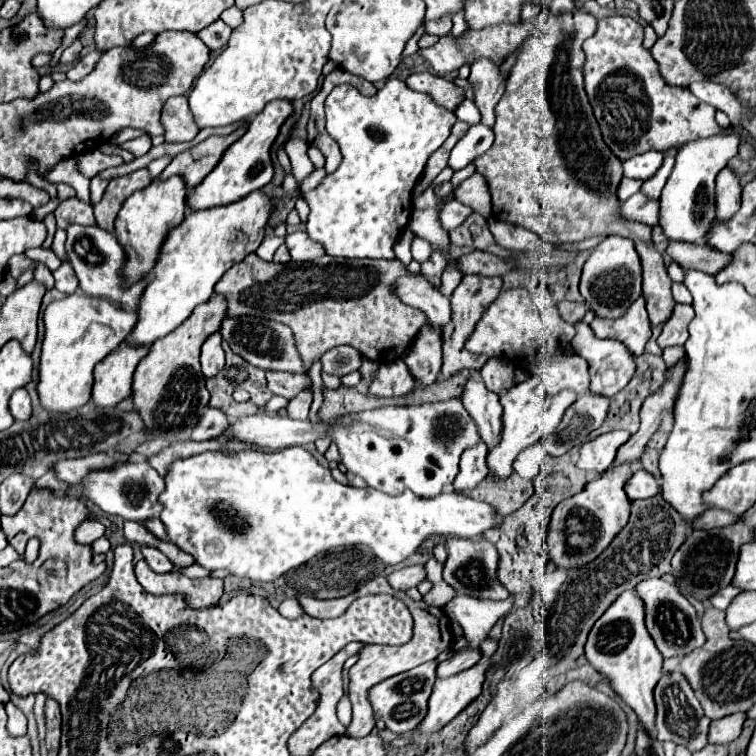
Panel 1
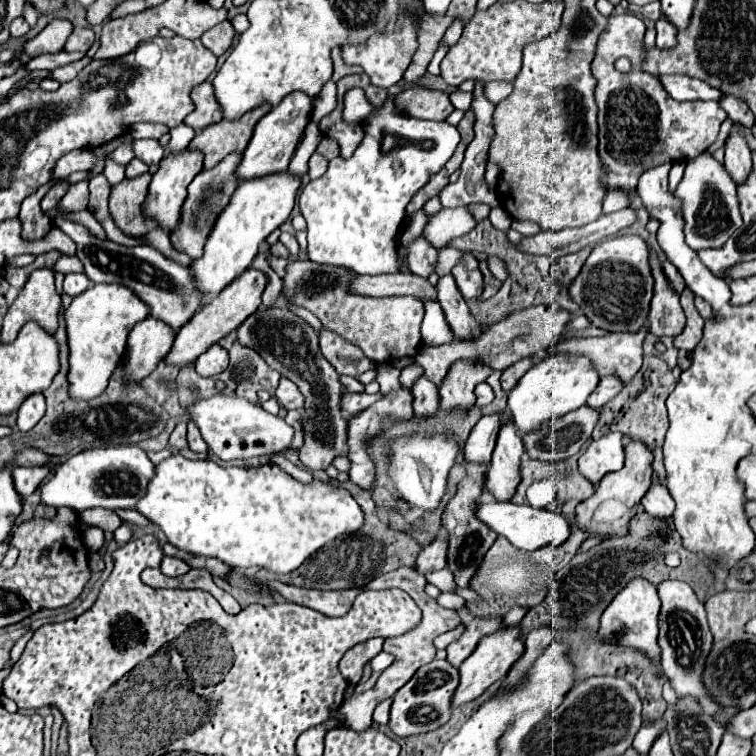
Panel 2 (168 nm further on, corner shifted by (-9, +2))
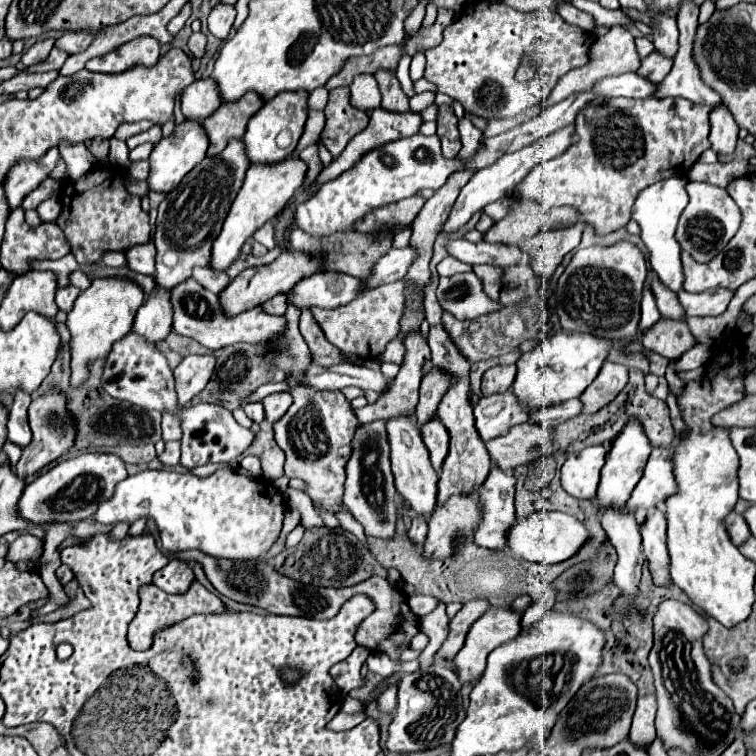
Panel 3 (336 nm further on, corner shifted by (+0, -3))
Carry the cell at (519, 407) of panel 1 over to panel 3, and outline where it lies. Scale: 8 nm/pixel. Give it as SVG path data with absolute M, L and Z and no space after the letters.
M561 330L519 358L517 378L511 390L517 396L519 404L527 408L529 414L545 406L557 406L565 400L579 398L585 392L585 388L595 380L609 348L611 348L611 340L601 340L589 334L573 334Z

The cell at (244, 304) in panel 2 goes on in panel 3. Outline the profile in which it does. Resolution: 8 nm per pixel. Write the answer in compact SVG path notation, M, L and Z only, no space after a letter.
M289 250L289 252L283 252L275 262L267 264L267 266L257 266L257 268L247 268L243 270L237 278L231 280L231 284L219 294L219 304L221 304L221 310L225 316L233 318L241 312L247 312L247 310L253 310L255 306L267 302L269 298L273 298L275 294L281 294L281 292L289 292L289 288L293 288L299 280L303 280L305 276L313 274L313 270L321 270L319 262L317 260L311 260L307 258L305 254L301 252L295 252L295 250Z

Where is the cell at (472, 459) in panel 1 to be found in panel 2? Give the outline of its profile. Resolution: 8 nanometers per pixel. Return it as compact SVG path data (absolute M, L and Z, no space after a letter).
M492 413L484 415L472 429L466 447L464 447L464 457L466 461L476 461L476 463L490 463L498 431L504 423L512 423L510 413Z

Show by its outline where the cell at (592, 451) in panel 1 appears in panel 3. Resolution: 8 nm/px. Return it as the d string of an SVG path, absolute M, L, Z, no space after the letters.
M589 446L579 454L571 454L561 468L561 484L563 488L583 500L595 498L599 472L605 464L607 450L603 446Z

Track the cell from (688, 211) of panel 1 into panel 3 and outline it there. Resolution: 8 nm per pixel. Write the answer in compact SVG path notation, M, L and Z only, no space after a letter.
M689 180L685 184L685 190L689 194L689 204L681 214L679 226L677 226L677 242L685 252L689 252L695 260L699 262L709 262L715 258L725 244L735 236L741 224L741 212L733 198L719 186L709 184L709 182L693 182Z

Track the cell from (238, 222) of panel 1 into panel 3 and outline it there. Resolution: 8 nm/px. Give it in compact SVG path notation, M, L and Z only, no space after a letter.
M287 158L285 162L277 166L249 166L245 182L237 194L237 198L231 204L231 210L223 222L223 228L213 244L211 252L211 262L209 268L213 272L227 272L227 268L239 258L243 244L269 220L279 216L291 196L301 188L303 178L305 178L307 166L299 158Z

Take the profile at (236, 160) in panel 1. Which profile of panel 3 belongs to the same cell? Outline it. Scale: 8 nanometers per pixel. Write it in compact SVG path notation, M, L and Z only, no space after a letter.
M277 94L277 98L265 102L263 108L249 120L243 142L251 164L277 164L295 150L307 120L307 96L309 94Z

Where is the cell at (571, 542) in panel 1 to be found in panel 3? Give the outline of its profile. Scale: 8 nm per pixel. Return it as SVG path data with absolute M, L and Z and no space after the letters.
M629 422L625 426L625 430L621 430L621 434L613 440L613 446L607 454L607 464L601 470L601 482L599 482L599 490L597 490L597 502L601 508L625 506L633 488L641 480L649 454L651 454L651 446L649 446L649 440L645 438L645 432L641 430L641 424Z

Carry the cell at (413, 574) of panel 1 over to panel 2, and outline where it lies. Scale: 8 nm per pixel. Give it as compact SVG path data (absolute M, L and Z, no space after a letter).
M436 537L432 543L422 547L418 561L416 561L416 571L426 573L432 569L444 569L446 567L446 553L448 553L446 541Z

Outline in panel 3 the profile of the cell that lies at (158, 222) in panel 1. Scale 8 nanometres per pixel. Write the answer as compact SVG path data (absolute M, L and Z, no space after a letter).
M181 122L179 126L175 126L175 132L169 138L163 138L161 142L155 144L151 156L149 156L149 164L151 164L151 172L147 178L149 190L153 192L171 192L173 186L177 186L177 182L183 180L183 176L187 172L193 170L193 166L197 166L207 152L209 140L205 138L205 130L201 130L201 122Z

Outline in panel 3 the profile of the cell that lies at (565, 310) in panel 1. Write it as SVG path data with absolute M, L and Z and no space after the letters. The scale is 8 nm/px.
M433 366L421 380L421 388L419 388L419 404L415 408L417 414L417 422L421 422L421 426L433 418L441 398L445 396L445 392L453 386L453 378L449 372Z

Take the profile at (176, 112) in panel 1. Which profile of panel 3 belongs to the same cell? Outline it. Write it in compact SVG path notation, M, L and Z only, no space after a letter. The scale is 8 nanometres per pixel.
M211 78L195 80L181 94L181 110L187 120L205 120L221 106L217 86L213 86Z

